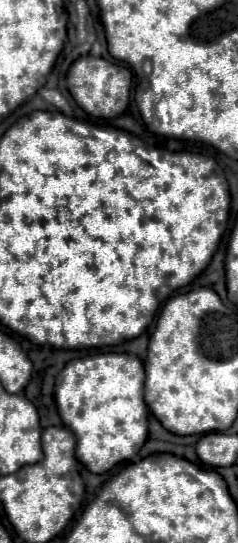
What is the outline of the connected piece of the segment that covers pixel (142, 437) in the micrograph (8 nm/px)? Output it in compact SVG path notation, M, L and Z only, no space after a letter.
M94 354L78 358L66 364L56 384L56 406L66 428L76 436L76 458L94 474L104 474L116 464L130 460L138 454L148 438L148 406L142 398L144 386L144 366L132 354Z

